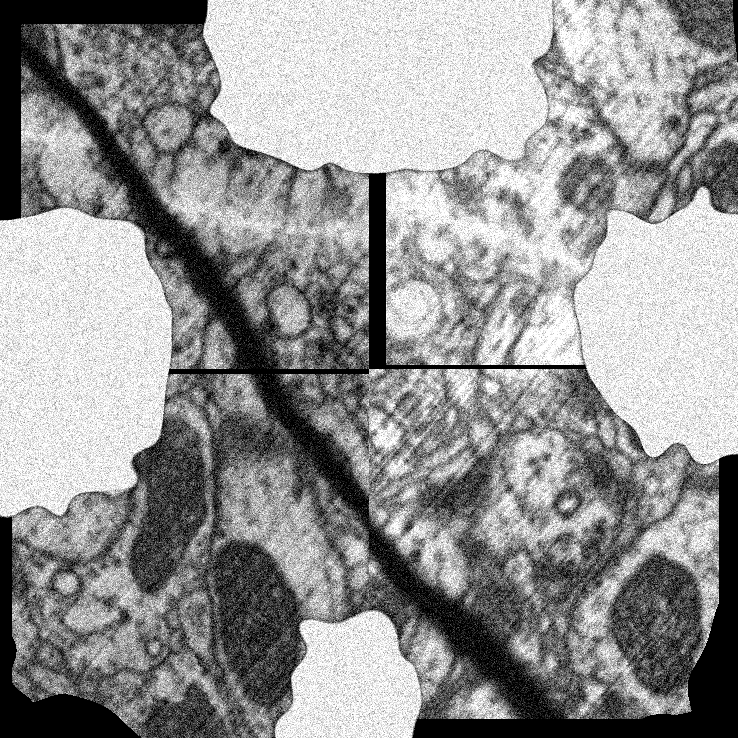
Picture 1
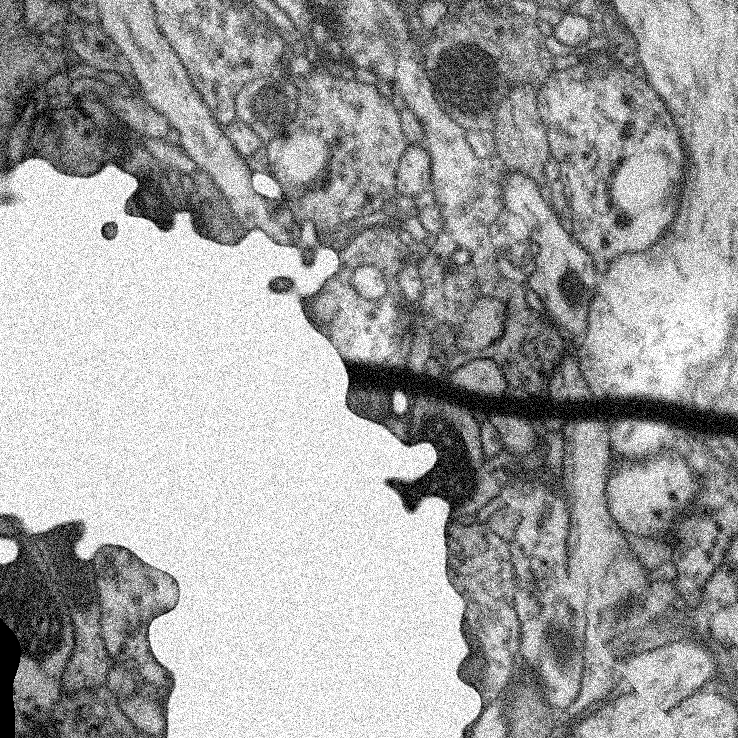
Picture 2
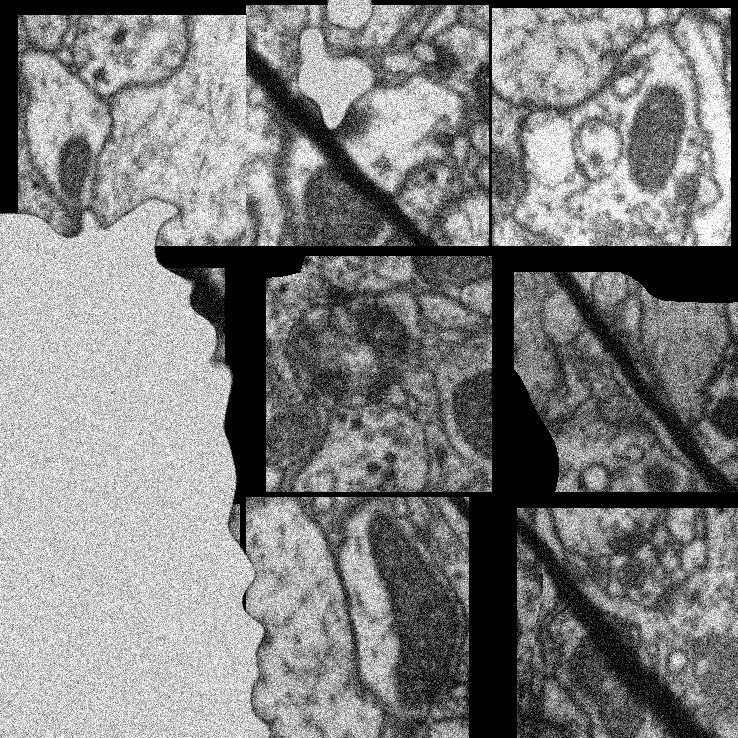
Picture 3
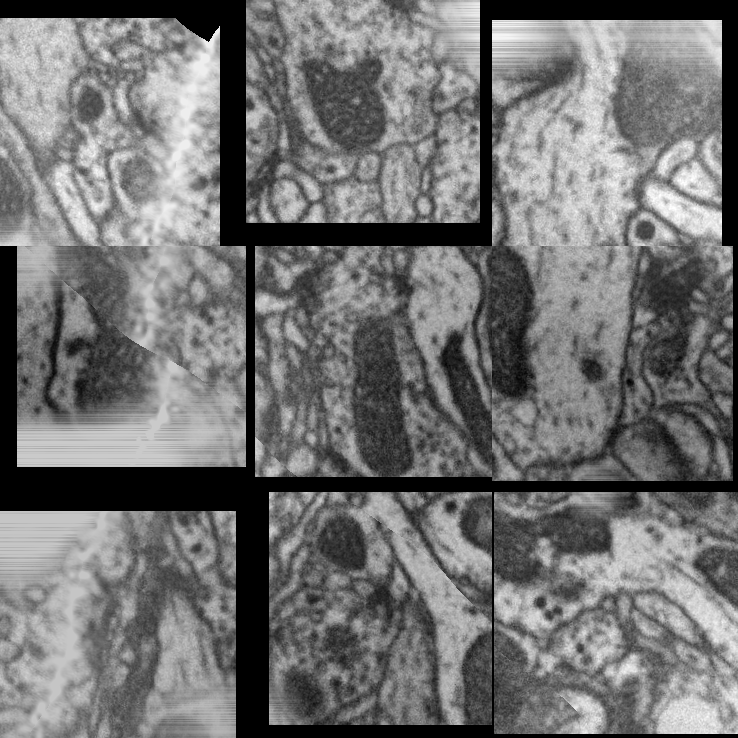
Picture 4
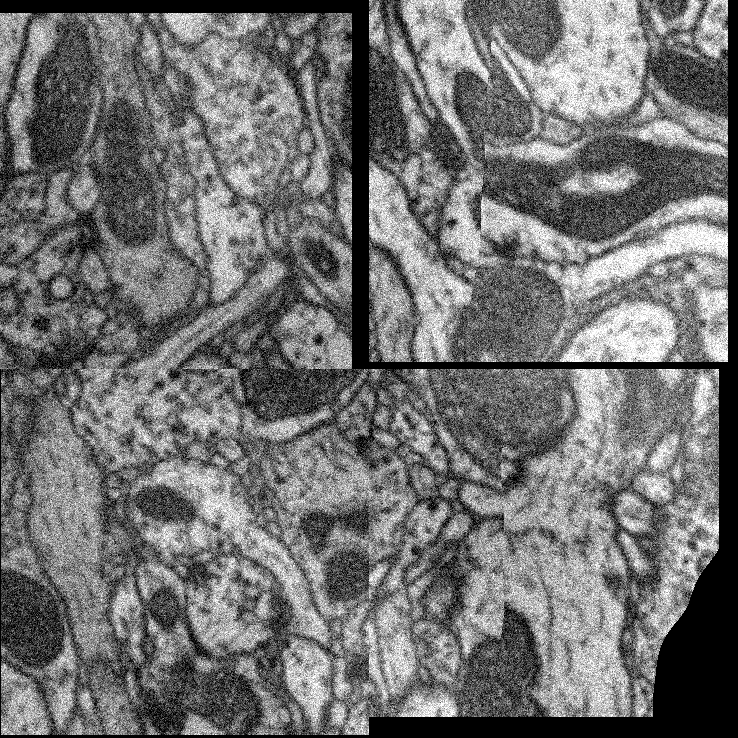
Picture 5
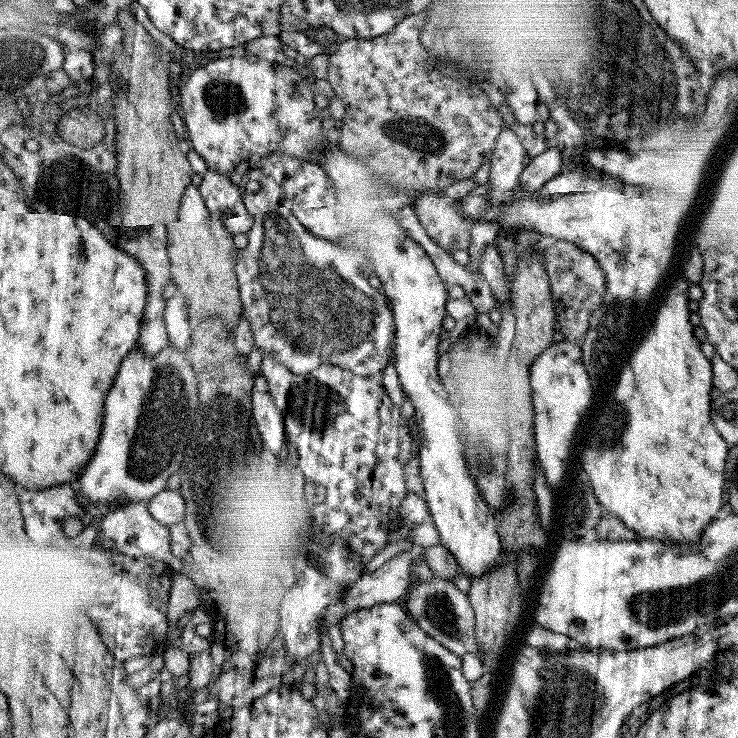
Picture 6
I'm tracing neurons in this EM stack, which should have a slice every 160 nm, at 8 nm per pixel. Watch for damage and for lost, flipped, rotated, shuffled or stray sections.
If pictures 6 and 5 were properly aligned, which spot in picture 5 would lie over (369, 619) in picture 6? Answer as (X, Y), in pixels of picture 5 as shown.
(269, 293)

